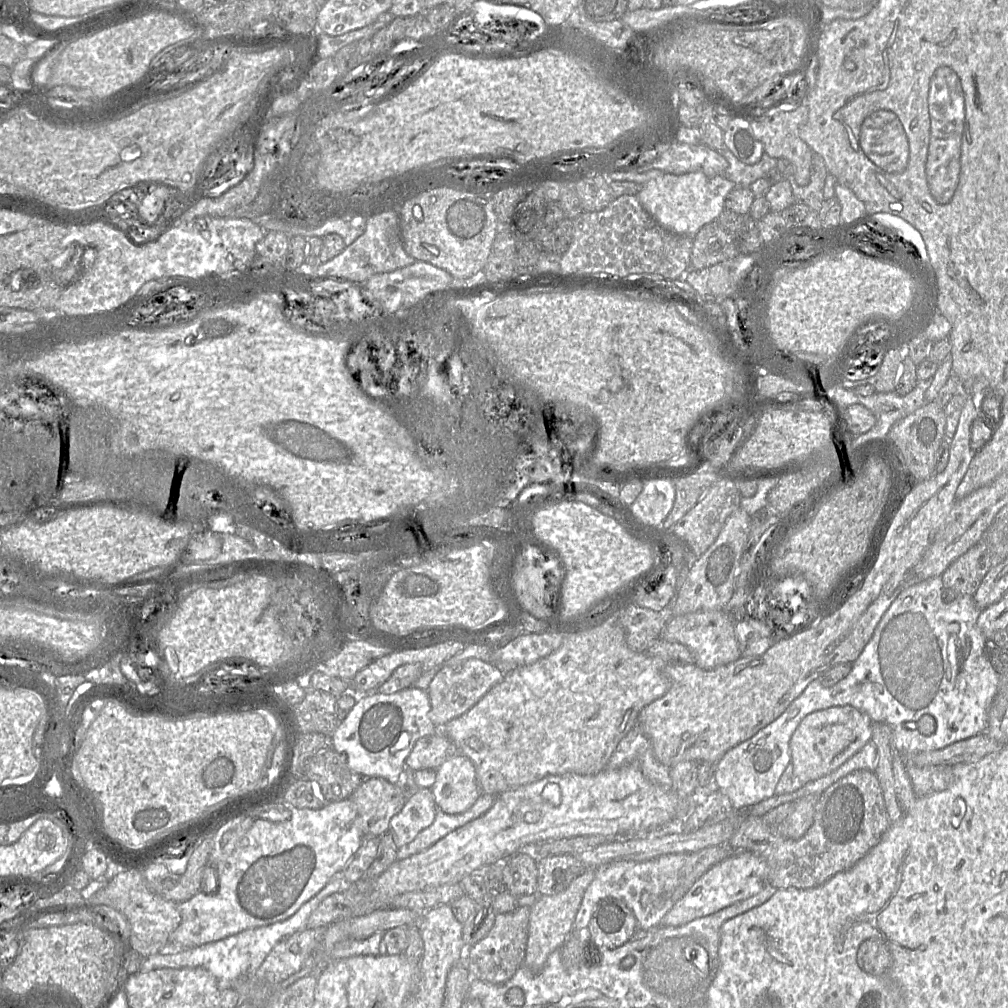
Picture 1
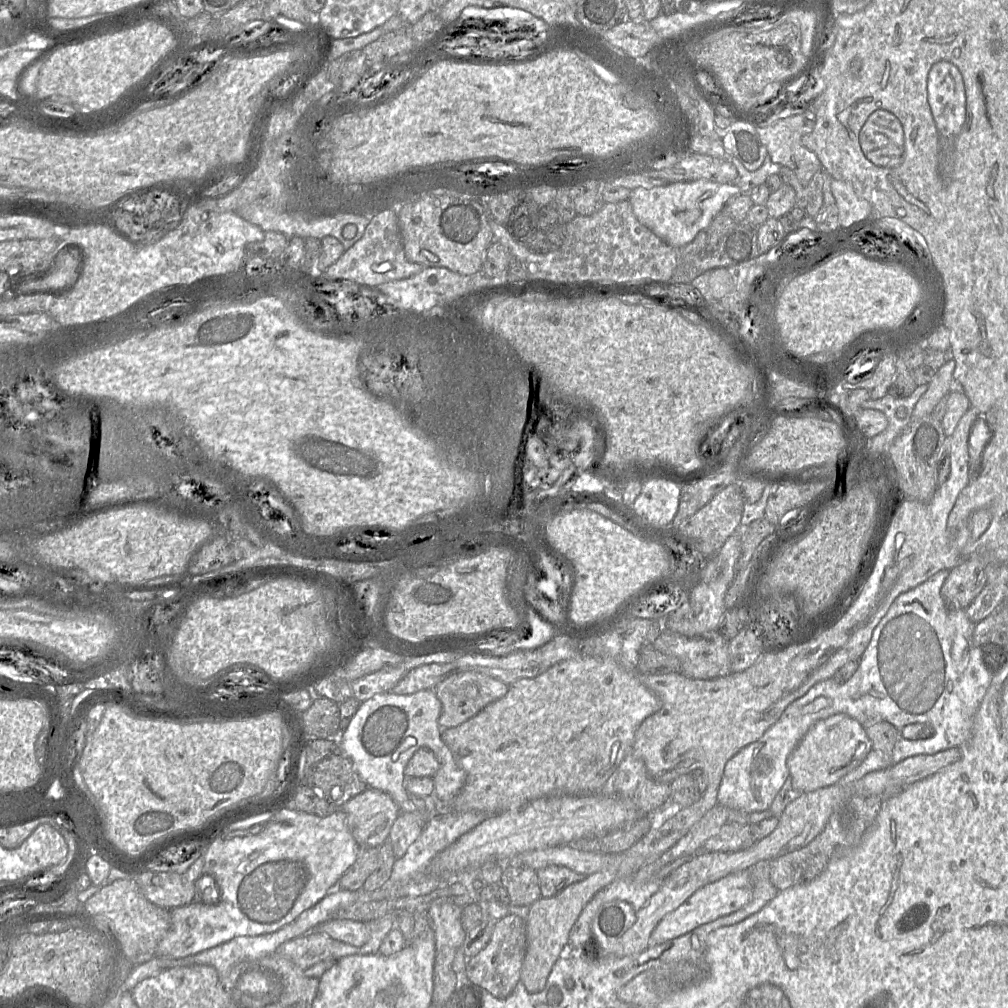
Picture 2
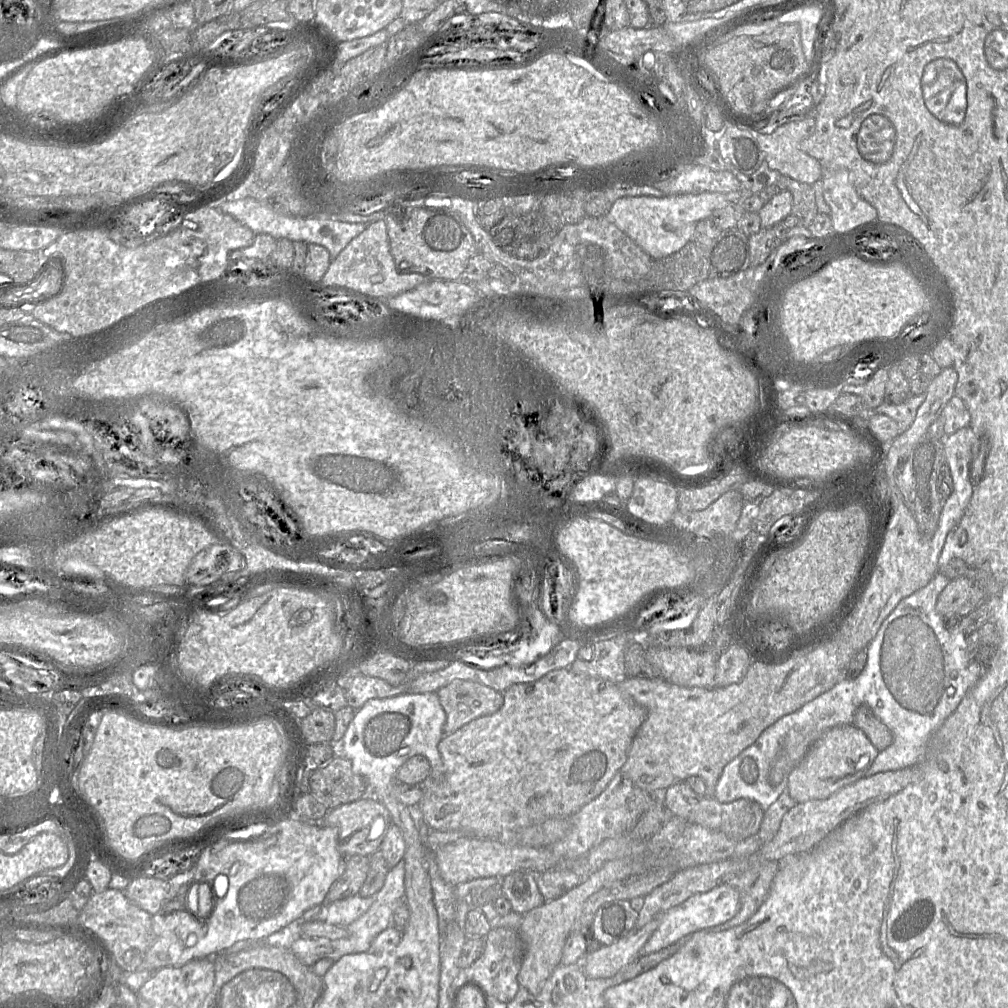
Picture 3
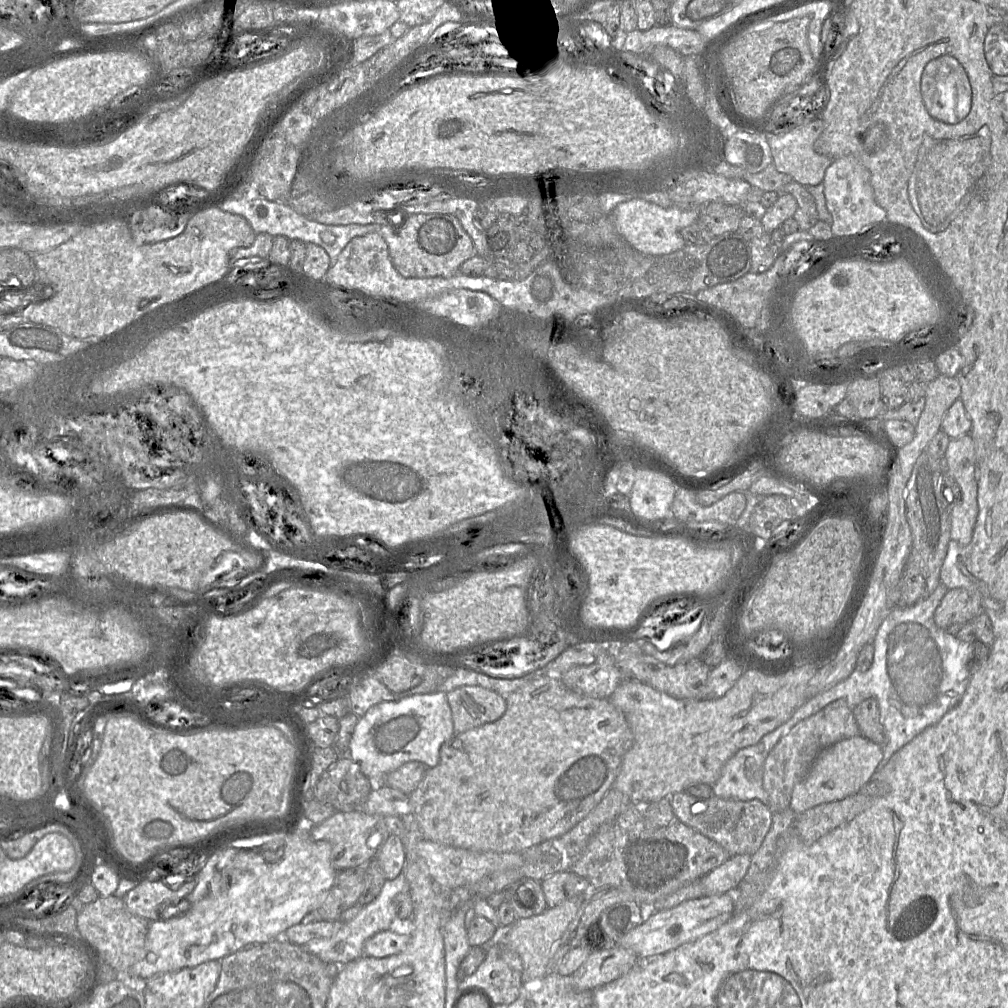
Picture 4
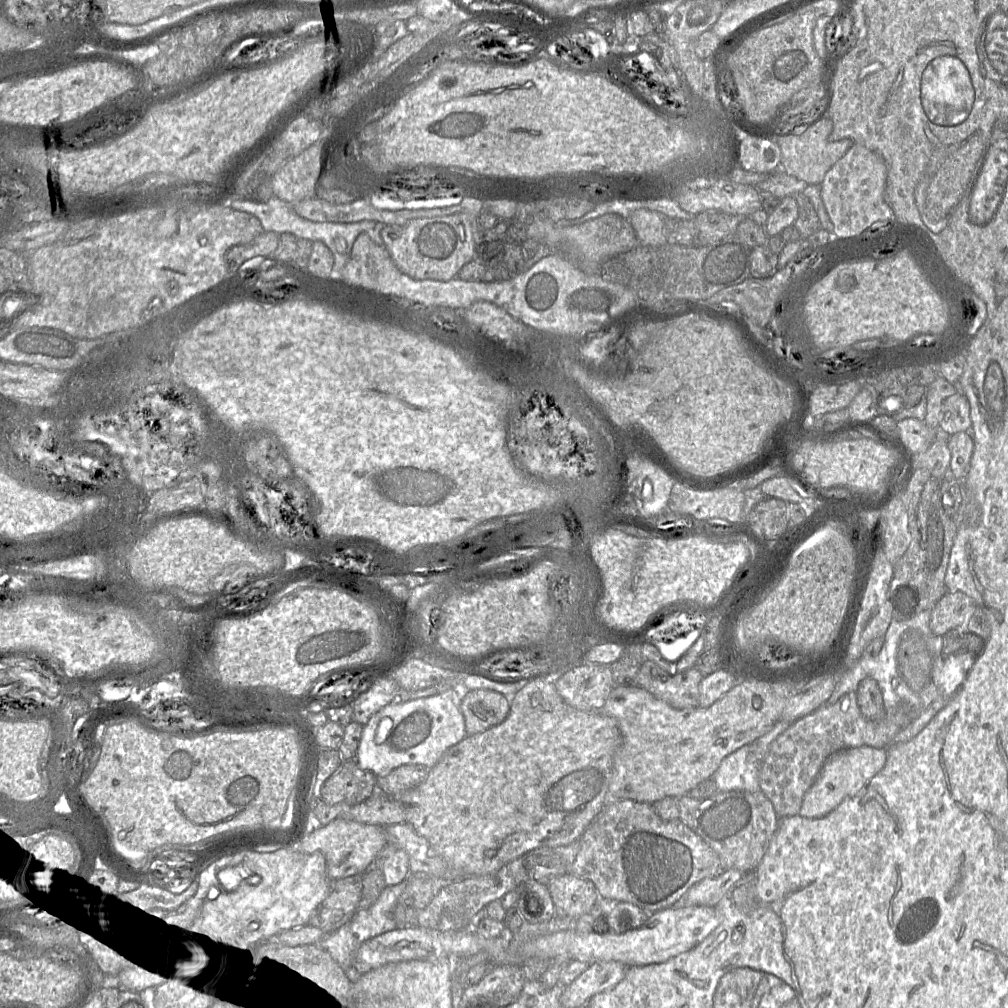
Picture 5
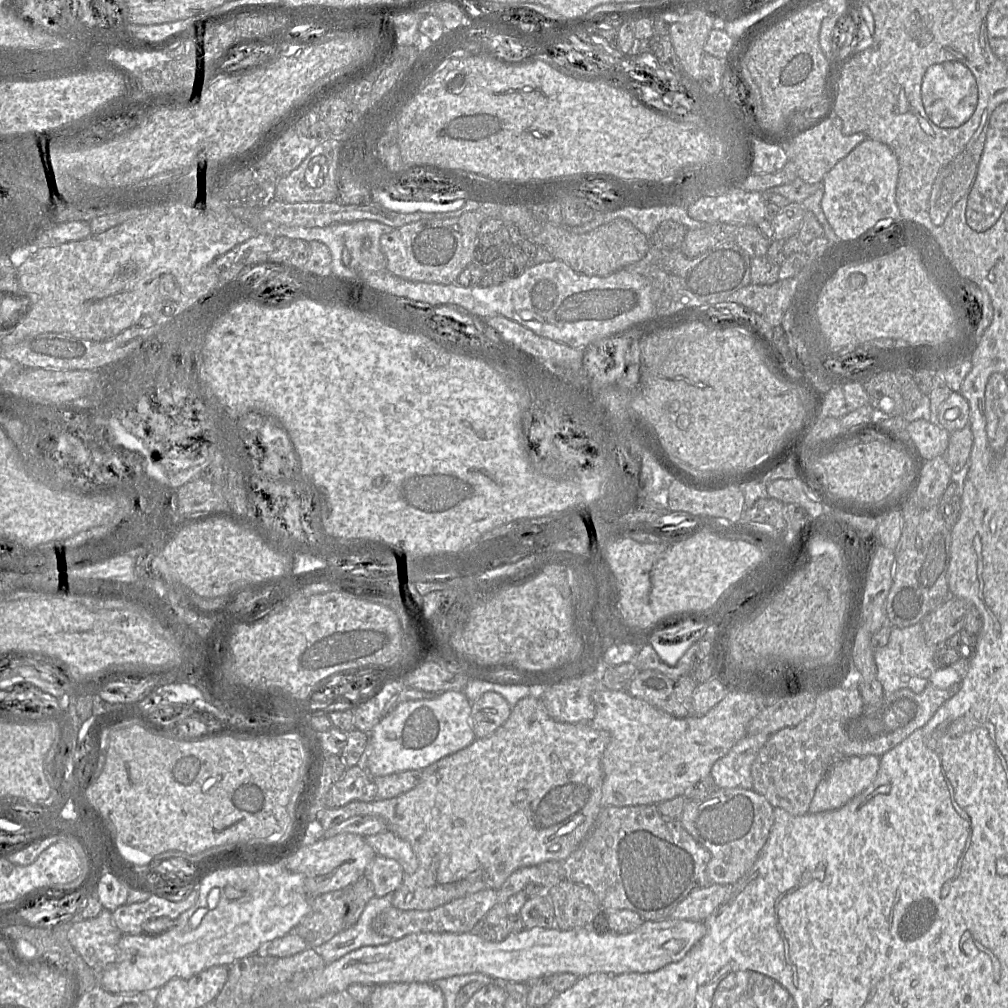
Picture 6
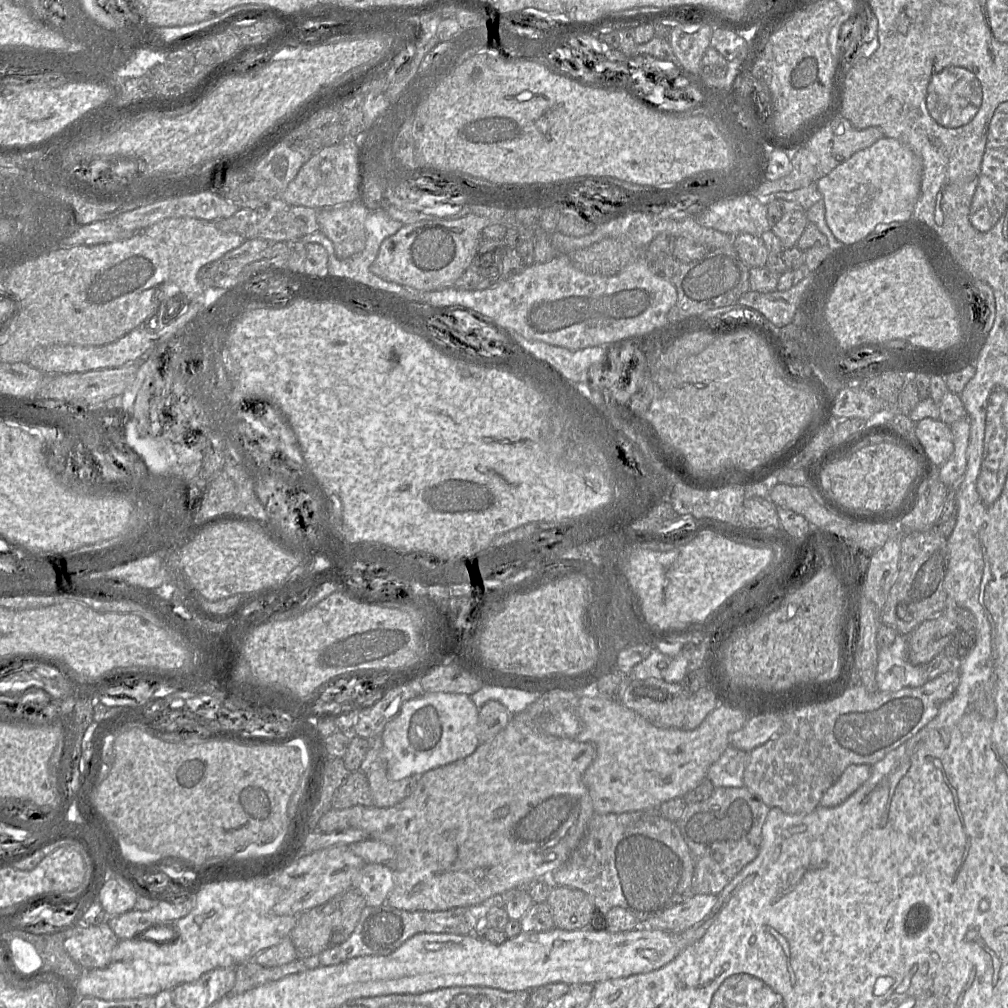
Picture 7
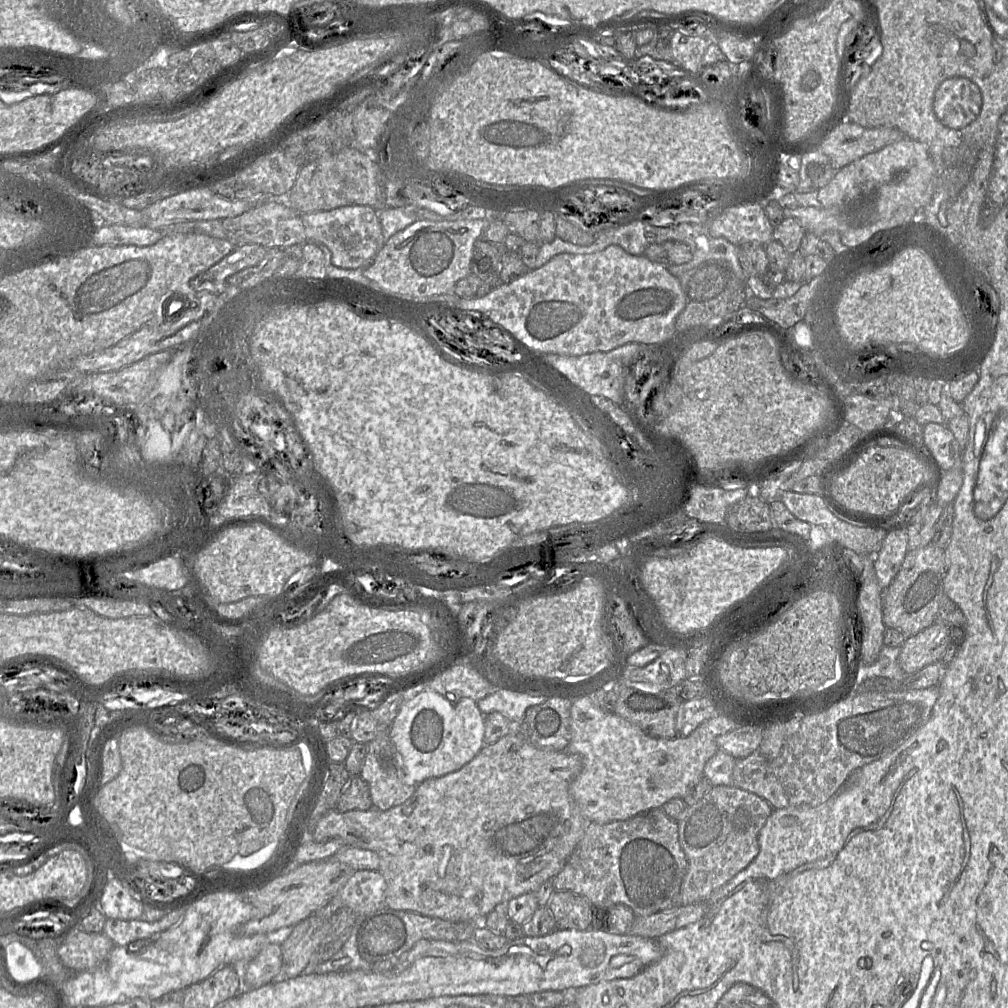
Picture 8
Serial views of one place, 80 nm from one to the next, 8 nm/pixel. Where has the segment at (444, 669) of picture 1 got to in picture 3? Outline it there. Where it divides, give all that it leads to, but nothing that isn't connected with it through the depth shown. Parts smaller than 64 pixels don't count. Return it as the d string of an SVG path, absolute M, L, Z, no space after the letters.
M454 680L437 694L446 713L444 736L479 717L497 712L504 703L502 692L468 680Z

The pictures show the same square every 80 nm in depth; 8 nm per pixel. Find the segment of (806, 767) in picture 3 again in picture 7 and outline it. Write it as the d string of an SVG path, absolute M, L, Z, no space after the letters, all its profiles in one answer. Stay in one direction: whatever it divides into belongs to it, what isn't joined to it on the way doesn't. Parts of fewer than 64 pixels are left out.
M851 764L840 777L824 792L819 805L835 807L843 803L870 777L871 766L868 764Z

